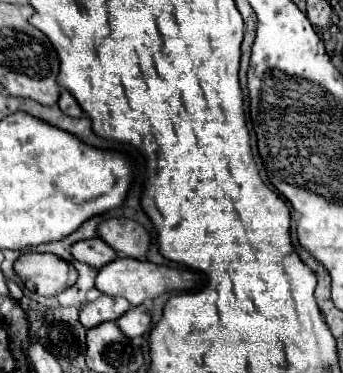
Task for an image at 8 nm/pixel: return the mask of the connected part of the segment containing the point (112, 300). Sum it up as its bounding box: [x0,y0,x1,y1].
[79,295,129,329]

